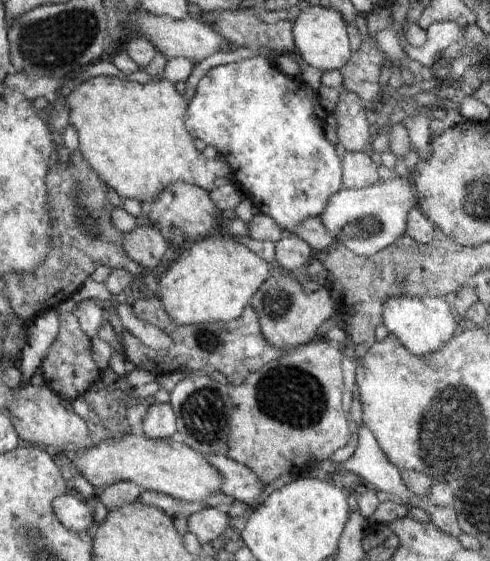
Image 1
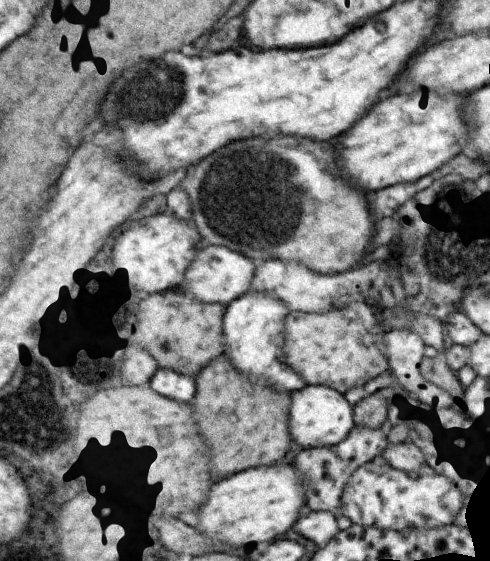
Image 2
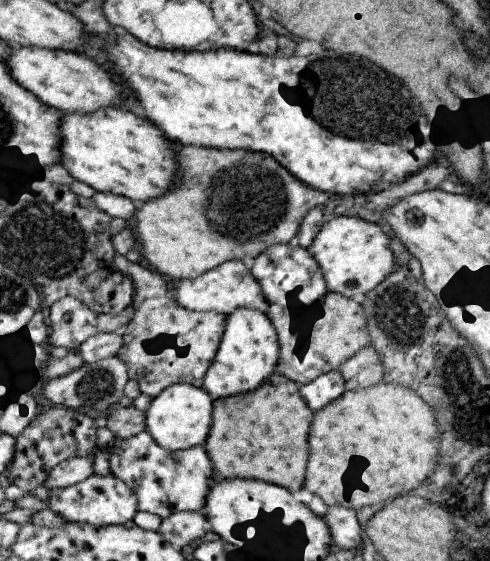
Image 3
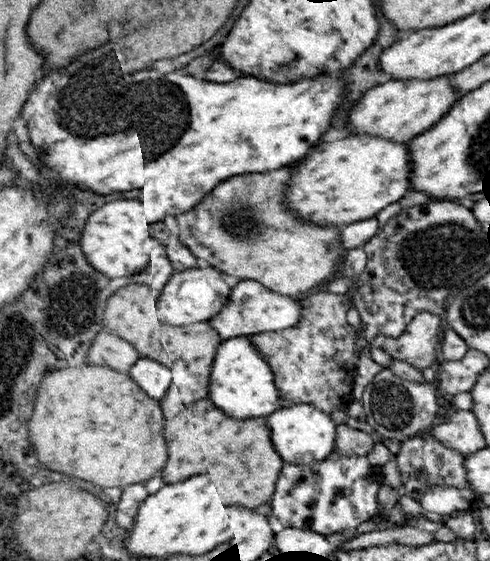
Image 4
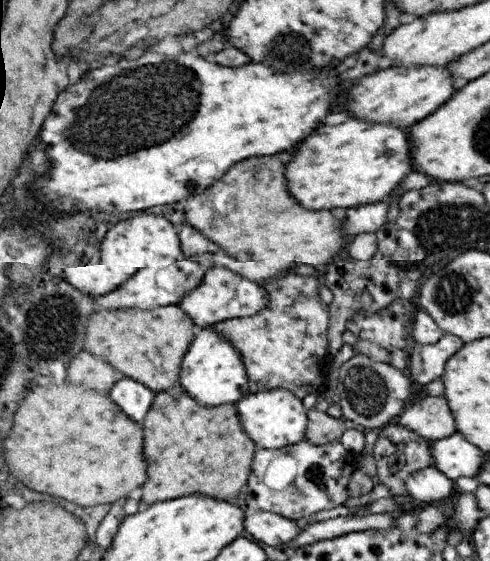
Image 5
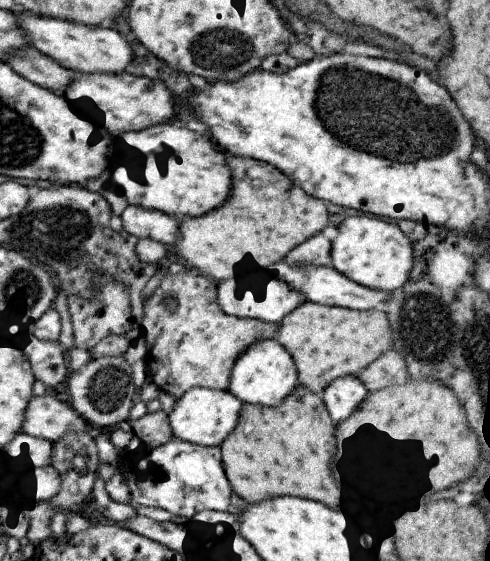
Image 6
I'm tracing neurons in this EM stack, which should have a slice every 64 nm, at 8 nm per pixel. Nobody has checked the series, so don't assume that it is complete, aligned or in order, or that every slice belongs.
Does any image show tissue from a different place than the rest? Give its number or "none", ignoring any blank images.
1

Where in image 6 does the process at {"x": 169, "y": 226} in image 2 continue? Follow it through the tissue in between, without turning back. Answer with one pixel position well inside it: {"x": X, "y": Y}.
{"x": 376, "y": 255}

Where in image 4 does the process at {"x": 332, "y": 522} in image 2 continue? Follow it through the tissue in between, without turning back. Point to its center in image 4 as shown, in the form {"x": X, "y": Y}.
{"x": 298, "y": 545}

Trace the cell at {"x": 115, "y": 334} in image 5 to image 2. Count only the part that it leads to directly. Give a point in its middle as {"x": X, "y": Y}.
{"x": 182, "y": 333}

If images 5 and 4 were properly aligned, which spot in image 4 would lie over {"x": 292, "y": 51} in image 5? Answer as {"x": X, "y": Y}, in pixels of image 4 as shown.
{"x": 278, "y": 71}

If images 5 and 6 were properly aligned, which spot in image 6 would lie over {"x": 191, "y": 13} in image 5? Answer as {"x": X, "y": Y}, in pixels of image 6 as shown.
{"x": 317, "y": 15}

